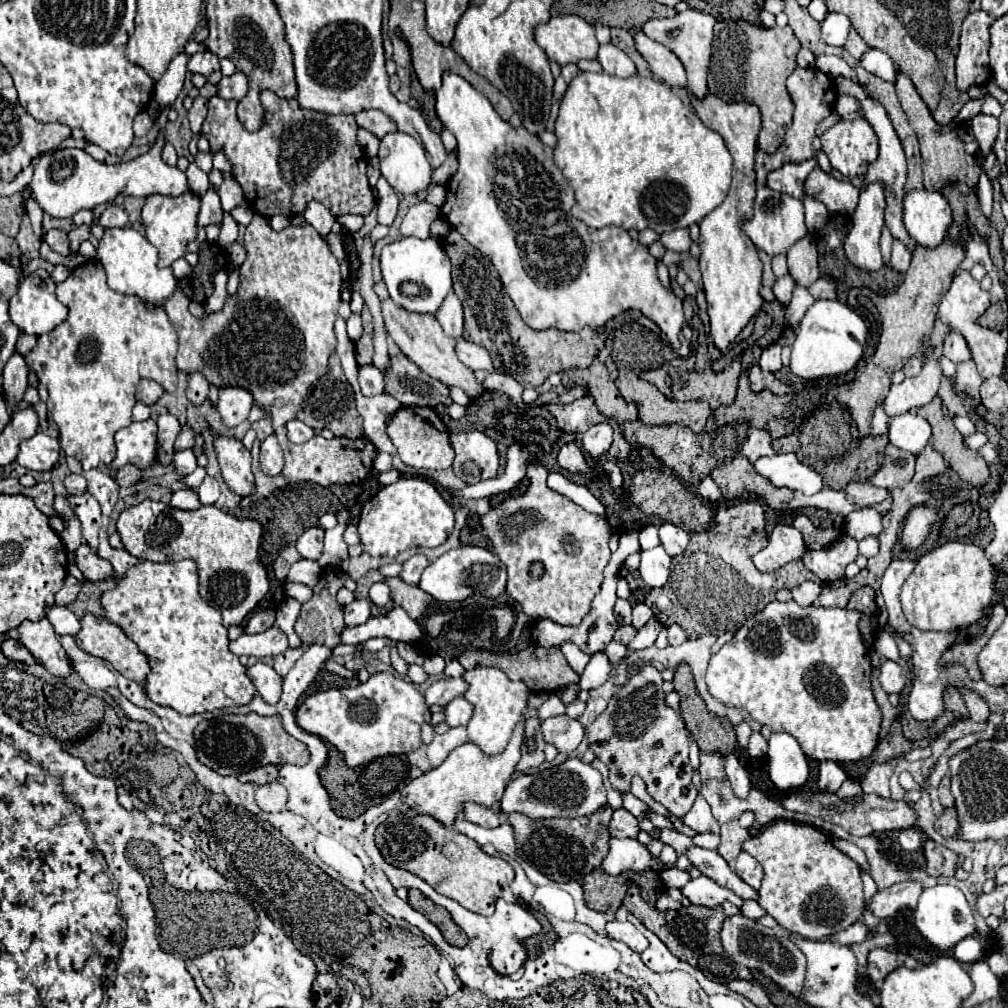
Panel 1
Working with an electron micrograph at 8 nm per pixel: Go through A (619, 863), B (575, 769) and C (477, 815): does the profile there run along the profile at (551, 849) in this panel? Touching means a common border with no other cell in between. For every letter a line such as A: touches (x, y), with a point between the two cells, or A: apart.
A: touches (606, 852)
B: touches (548, 818)
C: touches (498, 814)

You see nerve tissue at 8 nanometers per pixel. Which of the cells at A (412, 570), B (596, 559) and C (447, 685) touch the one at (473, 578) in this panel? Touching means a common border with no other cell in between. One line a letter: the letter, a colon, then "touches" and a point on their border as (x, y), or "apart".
A: touches (422, 572)
B: touches (503, 564)
C: apart

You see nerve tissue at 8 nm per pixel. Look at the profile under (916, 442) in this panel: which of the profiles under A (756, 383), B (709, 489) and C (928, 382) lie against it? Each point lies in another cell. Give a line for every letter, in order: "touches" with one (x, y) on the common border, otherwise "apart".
A: apart
B: apart
C: touches (899, 414)

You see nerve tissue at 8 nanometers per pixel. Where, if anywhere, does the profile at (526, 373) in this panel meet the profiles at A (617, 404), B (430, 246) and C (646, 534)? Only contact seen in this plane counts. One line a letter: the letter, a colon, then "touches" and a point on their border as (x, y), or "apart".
A: touches (578, 367)
B: touches (450, 263)
C: apart

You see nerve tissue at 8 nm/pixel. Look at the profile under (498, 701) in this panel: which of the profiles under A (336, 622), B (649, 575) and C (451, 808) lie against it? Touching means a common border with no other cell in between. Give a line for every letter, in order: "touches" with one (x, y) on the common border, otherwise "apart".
A: apart
B: apart
C: touches (502, 750)

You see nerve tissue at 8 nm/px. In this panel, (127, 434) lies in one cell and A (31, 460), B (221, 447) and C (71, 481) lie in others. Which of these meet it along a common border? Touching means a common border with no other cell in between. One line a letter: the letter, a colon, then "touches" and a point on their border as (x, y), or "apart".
A: apart
B: apart
C: apart

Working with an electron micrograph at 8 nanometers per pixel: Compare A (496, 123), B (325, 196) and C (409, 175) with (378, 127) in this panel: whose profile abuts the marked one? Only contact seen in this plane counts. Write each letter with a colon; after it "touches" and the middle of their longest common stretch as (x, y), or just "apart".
A: apart
B: touches (356, 122)
C: touches (387, 134)

